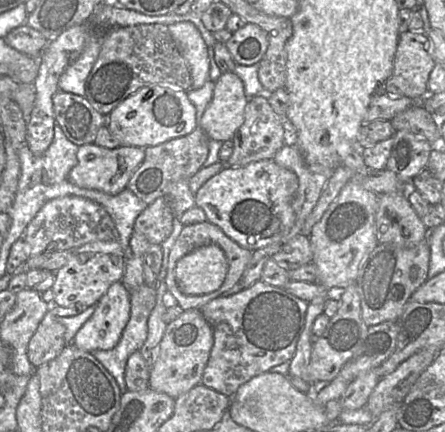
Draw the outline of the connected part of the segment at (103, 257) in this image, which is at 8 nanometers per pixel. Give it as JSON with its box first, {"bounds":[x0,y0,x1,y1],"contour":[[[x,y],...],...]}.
{"bounds":[52,239,125,307],"contour":[[[115,239],[93,241],[72,250],[67,263],[55,272],[52,286],[54,305],[69,307],[82,304],[95,306],[111,284],[121,281],[124,273],[125,251]]]}

